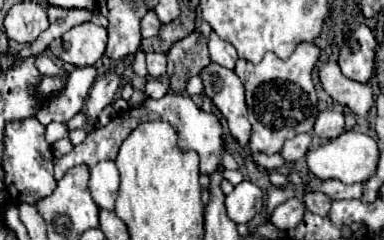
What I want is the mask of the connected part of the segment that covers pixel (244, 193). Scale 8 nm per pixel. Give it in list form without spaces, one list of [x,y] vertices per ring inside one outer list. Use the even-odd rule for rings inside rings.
[[[243,180],[235,190],[225,198],[227,216],[235,224],[247,224],[263,208],[263,192],[249,180]]]

